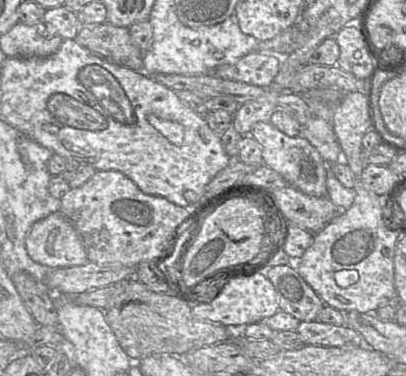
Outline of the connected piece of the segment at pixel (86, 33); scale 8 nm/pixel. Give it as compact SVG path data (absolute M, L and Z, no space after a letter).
M107 21L82 25L74 40L106 60L135 71L143 70L144 52L132 43L126 27L114 26Z

